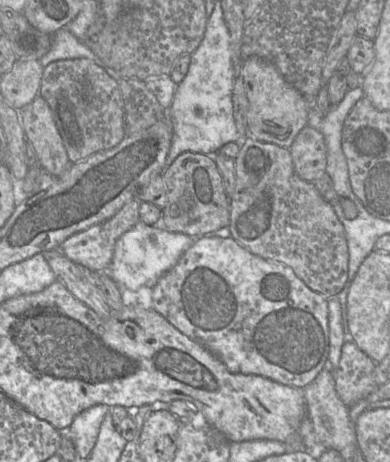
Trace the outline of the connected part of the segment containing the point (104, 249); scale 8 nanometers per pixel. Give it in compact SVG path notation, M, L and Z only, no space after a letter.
M134 198L126 203L107 221L93 225L86 230L71 235L60 245L60 251L72 262L79 264L90 271L106 272L112 261L116 241L122 234L129 231L138 221L140 221L140 203L141 201Z

